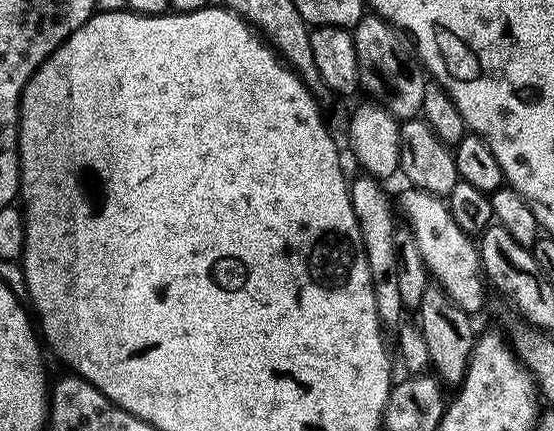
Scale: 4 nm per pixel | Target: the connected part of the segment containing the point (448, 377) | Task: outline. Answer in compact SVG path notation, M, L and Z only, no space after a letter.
M428 284L425 295L421 295L421 303L417 310L418 324L423 330L425 344L428 348L428 359L433 366L434 376L447 387L458 387L463 384L467 375L467 364L475 349L477 329L471 326L472 314L457 304L438 284Z

